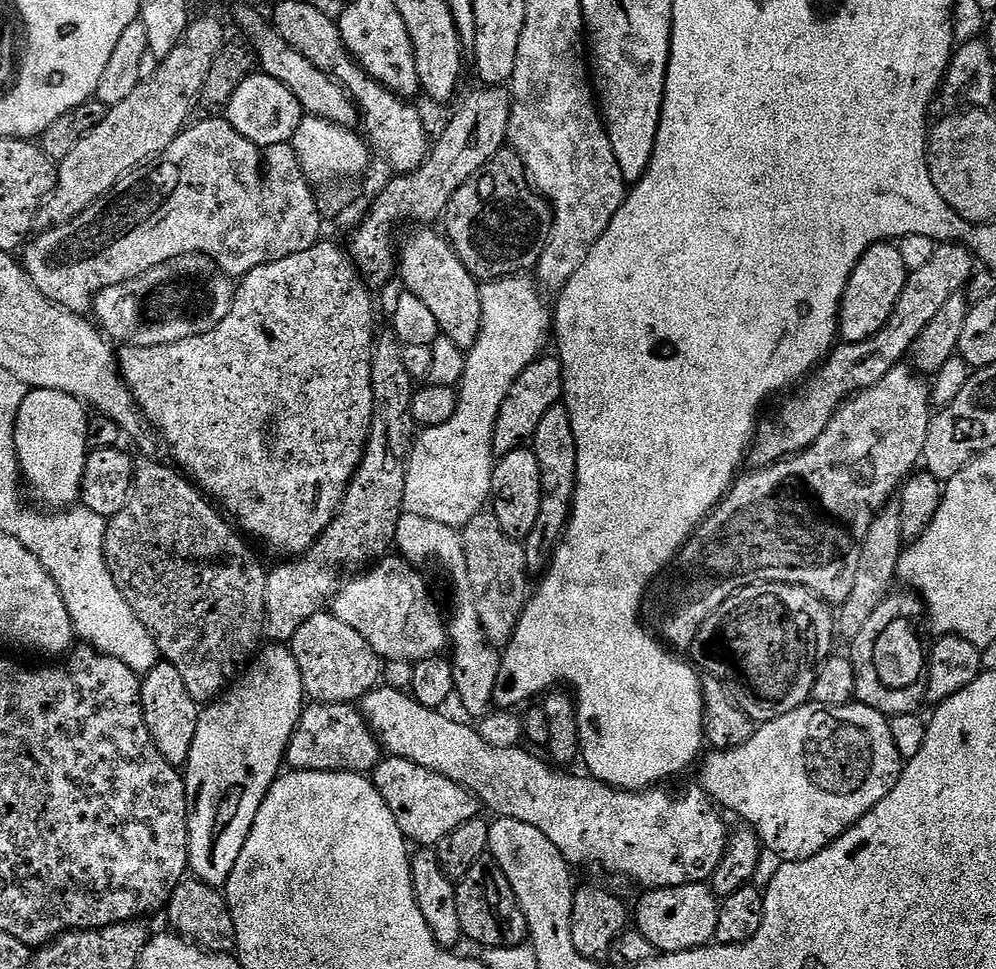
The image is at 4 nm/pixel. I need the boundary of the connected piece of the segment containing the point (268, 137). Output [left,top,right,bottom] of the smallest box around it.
[226,74,306,148]

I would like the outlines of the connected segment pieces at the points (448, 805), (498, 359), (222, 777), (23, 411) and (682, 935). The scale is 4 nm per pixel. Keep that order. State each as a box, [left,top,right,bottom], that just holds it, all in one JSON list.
[[372,757,477,846],[406,275,550,530],[182,647,306,890],[16,388,90,510],[634,883,720,953]]

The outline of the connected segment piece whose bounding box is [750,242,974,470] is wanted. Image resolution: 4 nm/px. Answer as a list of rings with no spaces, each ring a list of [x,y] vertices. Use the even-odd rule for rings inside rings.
[[[941,243],[930,260],[926,262],[926,266],[911,273],[905,279],[902,294],[898,298],[886,326],[882,326],[882,330],[878,330],[878,334],[874,334],[860,344],[841,343],[839,346],[833,347],[832,351],[828,353],[828,359],[787,397],[789,400],[785,402],[784,409],[781,412],[772,412],[768,417],[765,415],[757,423],[750,445],[750,464],[752,460],[753,469],[768,468],[780,460],[787,460],[788,457],[795,456],[797,452],[805,452],[816,441],[818,434],[822,434],[822,430],[826,430],[830,418],[834,418],[834,414],[845,400],[855,396],[857,392],[863,392],[865,388],[874,386],[882,378],[886,378],[886,374],[890,374],[890,370],[903,361],[900,359],[903,356],[905,359],[911,353],[912,346],[918,336],[922,334],[922,330],[929,326],[931,320],[938,314],[938,310],[946,305],[952,295],[959,293],[963,289],[963,284],[972,276],[974,257],[967,247],[956,243]]]

